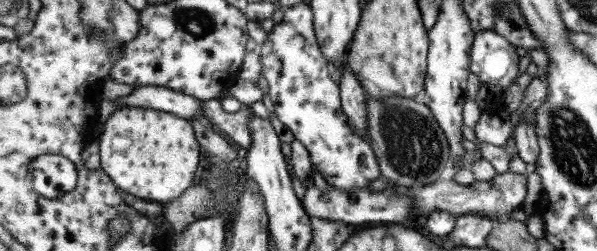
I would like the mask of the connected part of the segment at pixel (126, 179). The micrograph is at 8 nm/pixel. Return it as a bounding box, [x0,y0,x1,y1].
[100,107,200,204]

